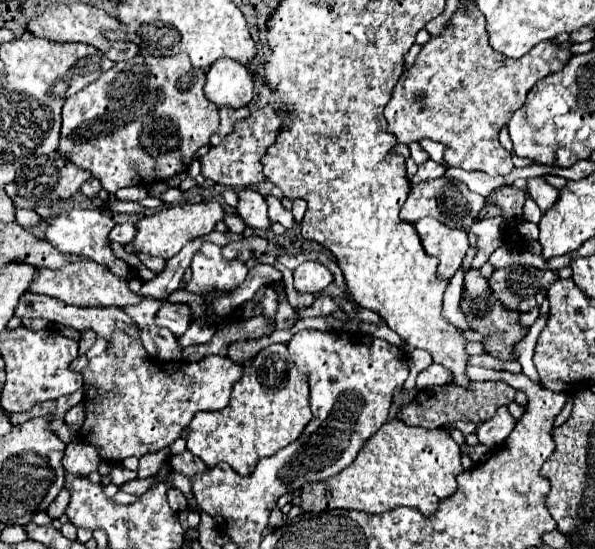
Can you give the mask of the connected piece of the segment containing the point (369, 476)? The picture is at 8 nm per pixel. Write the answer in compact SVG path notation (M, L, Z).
M398 416L388 420L380 432L364 448L360 456L328 480L316 484L304 484L300 490L302 510L322 512L322 510L362 510L370 514L382 514L398 506L418 508L424 516L434 514L438 504L452 496L456 490L456 476L462 472L460 446L452 440L446 428L426 430L420 426L406 426Z

